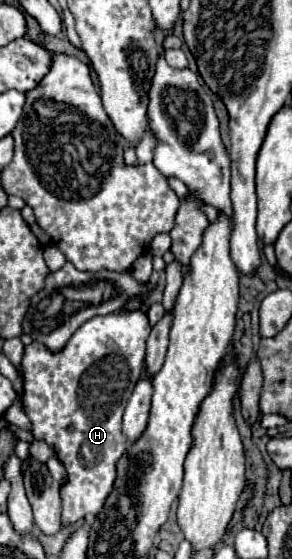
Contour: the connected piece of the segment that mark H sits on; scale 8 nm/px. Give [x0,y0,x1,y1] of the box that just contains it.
[23,310,151,524]

